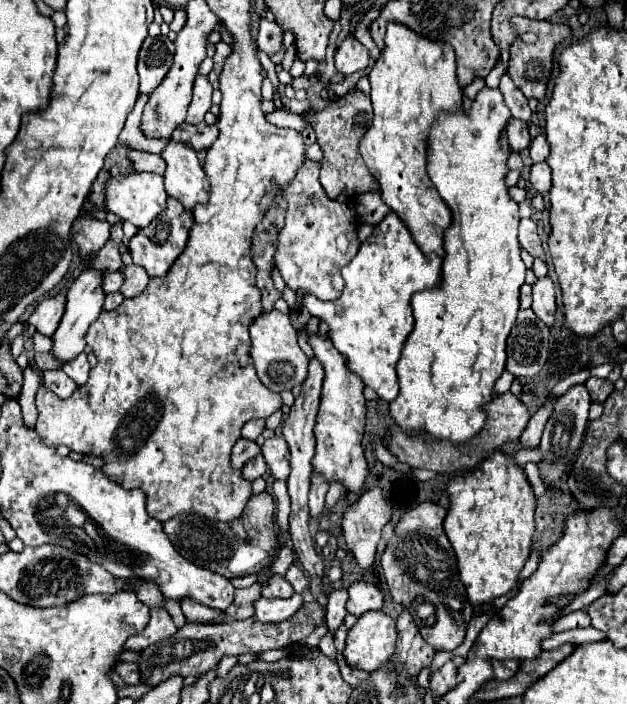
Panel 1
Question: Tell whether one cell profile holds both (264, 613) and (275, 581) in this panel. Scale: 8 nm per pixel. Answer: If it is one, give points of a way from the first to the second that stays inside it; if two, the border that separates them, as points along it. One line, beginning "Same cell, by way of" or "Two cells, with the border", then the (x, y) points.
Two cells, with the border (261, 596), (264, 596), (264, 598), (271, 599), (286, 599), (290, 598), (290, 596), (292, 596), (292, 594), (295, 593)

